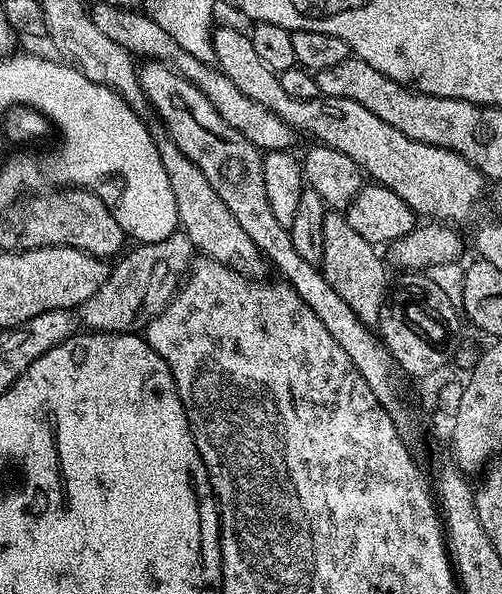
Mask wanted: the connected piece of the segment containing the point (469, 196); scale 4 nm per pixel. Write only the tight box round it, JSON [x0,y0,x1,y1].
[212,26,485,224]

